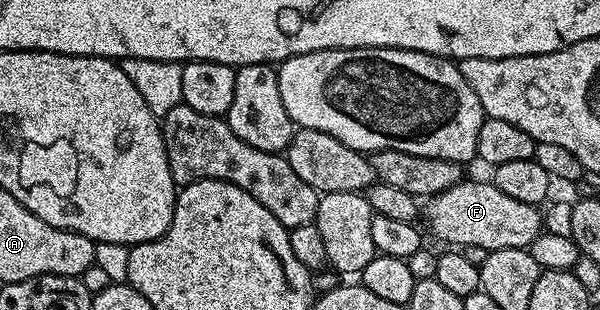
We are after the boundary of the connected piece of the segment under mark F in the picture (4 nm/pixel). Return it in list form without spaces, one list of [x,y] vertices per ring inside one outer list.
[[[464,181],[453,185],[453,189],[445,189],[445,193],[430,196],[425,203],[425,219],[427,215],[427,223],[437,238],[459,249],[481,245],[481,249],[488,252],[510,247],[530,248],[531,242],[545,227],[539,212],[538,206],[523,204],[501,193],[491,181]]]

